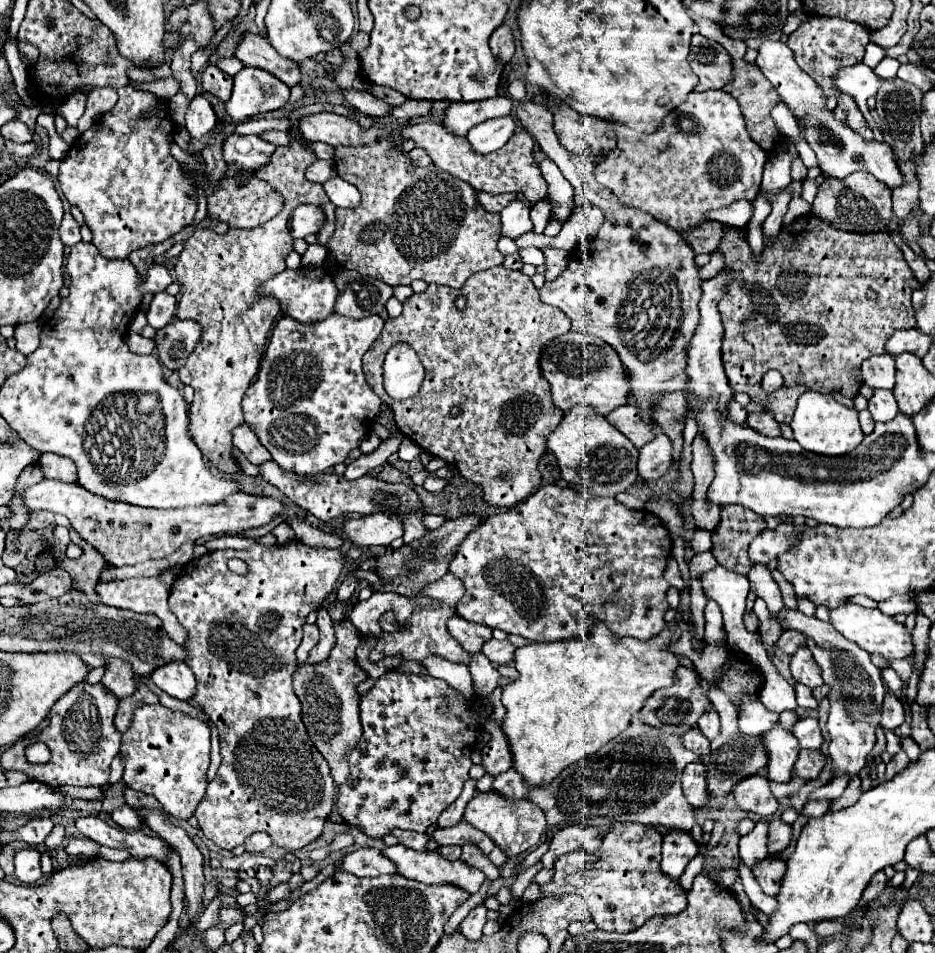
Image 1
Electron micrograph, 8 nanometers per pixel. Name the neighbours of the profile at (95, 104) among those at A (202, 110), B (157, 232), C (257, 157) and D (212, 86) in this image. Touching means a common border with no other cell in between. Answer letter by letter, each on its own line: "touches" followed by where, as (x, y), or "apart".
A: apart
B: touches (104, 113)
C: apart
D: apart

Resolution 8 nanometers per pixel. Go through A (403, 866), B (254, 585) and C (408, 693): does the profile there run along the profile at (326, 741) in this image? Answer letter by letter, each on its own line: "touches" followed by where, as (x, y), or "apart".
A: apart
B: touches (306, 729)
C: touches (356, 745)

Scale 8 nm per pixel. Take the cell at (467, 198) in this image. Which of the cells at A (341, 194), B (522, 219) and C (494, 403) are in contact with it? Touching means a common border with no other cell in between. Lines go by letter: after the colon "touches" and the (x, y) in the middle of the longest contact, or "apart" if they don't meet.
A: touches (356, 188)
B: touches (501, 224)
C: touches (466, 281)

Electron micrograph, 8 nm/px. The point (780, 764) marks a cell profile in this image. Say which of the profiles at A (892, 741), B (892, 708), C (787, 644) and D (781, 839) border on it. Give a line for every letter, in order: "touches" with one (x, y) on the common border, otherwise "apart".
A: apart
B: apart
C: apart
D: apart

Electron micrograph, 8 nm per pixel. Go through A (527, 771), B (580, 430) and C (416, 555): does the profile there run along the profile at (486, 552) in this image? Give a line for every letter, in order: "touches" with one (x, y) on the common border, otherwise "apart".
A: touches (607, 627)
B: touches (601, 496)
C: touches (459, 544)

